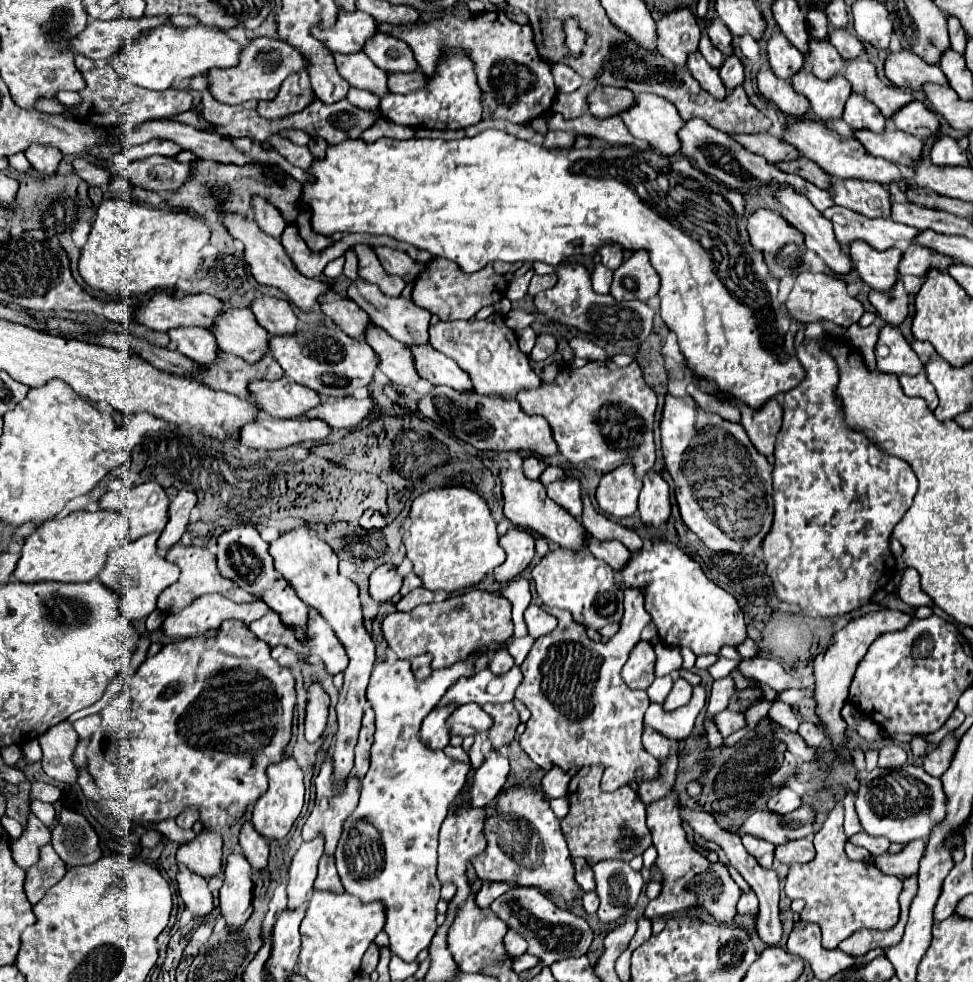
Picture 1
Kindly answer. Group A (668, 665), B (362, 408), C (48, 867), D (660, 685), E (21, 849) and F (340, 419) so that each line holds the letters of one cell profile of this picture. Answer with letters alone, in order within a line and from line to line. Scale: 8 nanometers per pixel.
A
B F
C
D
E

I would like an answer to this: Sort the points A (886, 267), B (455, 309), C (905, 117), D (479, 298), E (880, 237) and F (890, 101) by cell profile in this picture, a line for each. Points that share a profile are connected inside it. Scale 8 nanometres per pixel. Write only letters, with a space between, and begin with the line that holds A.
A
B D
C
E
F

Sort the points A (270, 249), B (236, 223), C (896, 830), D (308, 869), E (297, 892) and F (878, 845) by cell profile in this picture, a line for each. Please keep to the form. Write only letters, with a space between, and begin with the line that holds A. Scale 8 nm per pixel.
A B
C
D E
F

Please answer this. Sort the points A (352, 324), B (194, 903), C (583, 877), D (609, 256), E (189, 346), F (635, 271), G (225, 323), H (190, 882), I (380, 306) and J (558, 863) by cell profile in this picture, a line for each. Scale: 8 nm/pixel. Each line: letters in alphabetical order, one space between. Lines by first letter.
A
B H
C
D
E
F
G
I
J

